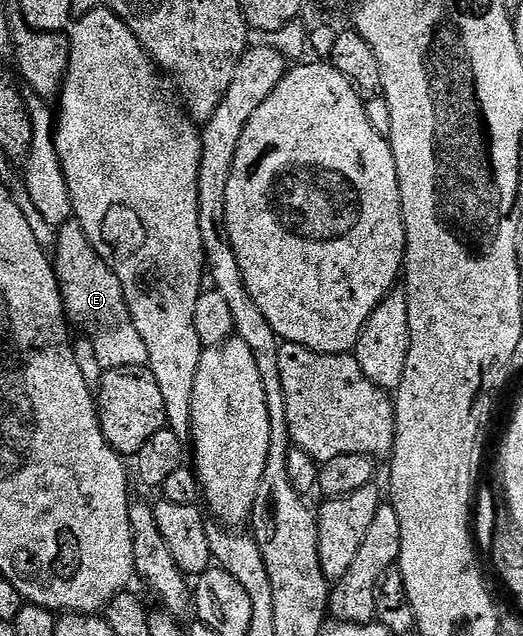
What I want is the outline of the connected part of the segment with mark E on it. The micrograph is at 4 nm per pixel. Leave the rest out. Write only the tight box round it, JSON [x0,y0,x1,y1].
[53,220,147,370]

